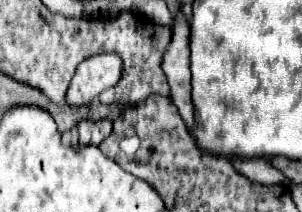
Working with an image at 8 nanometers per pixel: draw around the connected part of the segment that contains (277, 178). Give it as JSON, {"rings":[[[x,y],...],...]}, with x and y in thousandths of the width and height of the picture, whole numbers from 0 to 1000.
{"rings":[[[801,750],[795,769],[775,759],[775,788],[788,807],[801,807],[801,825],[815,825],[821,844],[854,854],[854,863],[881,863],[881,873],[947,863],[940,816],[927,797],[914,797],[887,750]]]}

